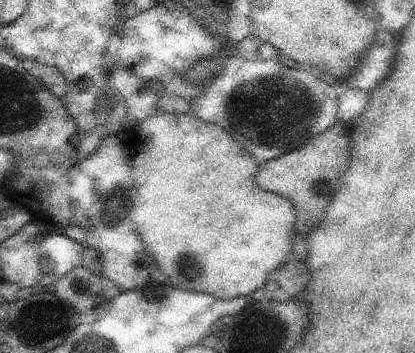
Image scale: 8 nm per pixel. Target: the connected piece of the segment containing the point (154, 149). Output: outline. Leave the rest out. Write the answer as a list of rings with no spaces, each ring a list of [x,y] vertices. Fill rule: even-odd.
[[[159,111],[153,116],[142,119],[134,126],[134,131],[142,141],[142,147],[135,152],[134,165],[132,165],[132,177],[140,199],[142,199],[142,213],[140,223],[136,227],[136,233],[142,239],[142,245],[146,253],[158,265],[160,272],[168,277],[172,286],[183,290],[204,292],[223,300],[232,300],[240,296],[248,296],[256,289],[263,287],[270,277],[270,273],[279,266],[284,265],[286,257],[292,251],[293,236],[295,235],[296,209],[288,199],[281,195],[266,191],[256,183],[256,176],[260,166],[244,147],[234,141],[234,138],[218,124],[208,123],[196,117],[191,111],[185,114],[166,113]]]

